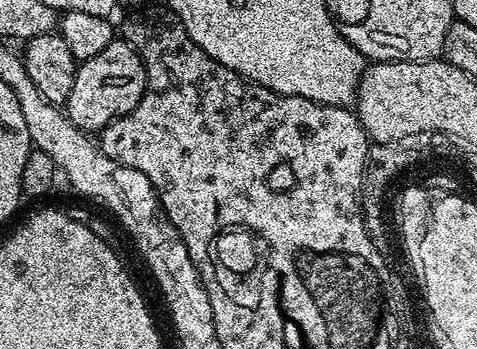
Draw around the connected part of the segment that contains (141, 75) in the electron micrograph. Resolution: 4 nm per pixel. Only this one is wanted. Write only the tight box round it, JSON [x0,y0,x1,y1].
[65,40,147,132]

